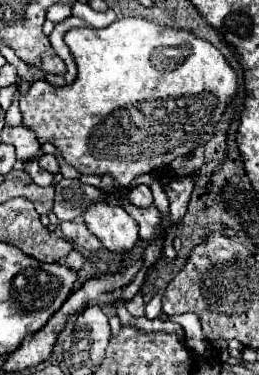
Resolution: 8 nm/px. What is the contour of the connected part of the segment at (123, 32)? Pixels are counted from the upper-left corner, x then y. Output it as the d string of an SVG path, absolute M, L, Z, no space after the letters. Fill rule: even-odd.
M142 17L118 19L106 29L70 29L64 35L64 43L70 47L78 67L74 83L56 87L44 79L34 81L28 93L20 97L22 123L36 133L40 145L56 145L62 157L80 173L108 173L122 187L130 185L134 177L160 169L176 157L190 155L202 147L214 133L226 101L236 93L236 73L216 47L188 31L160 27Z

